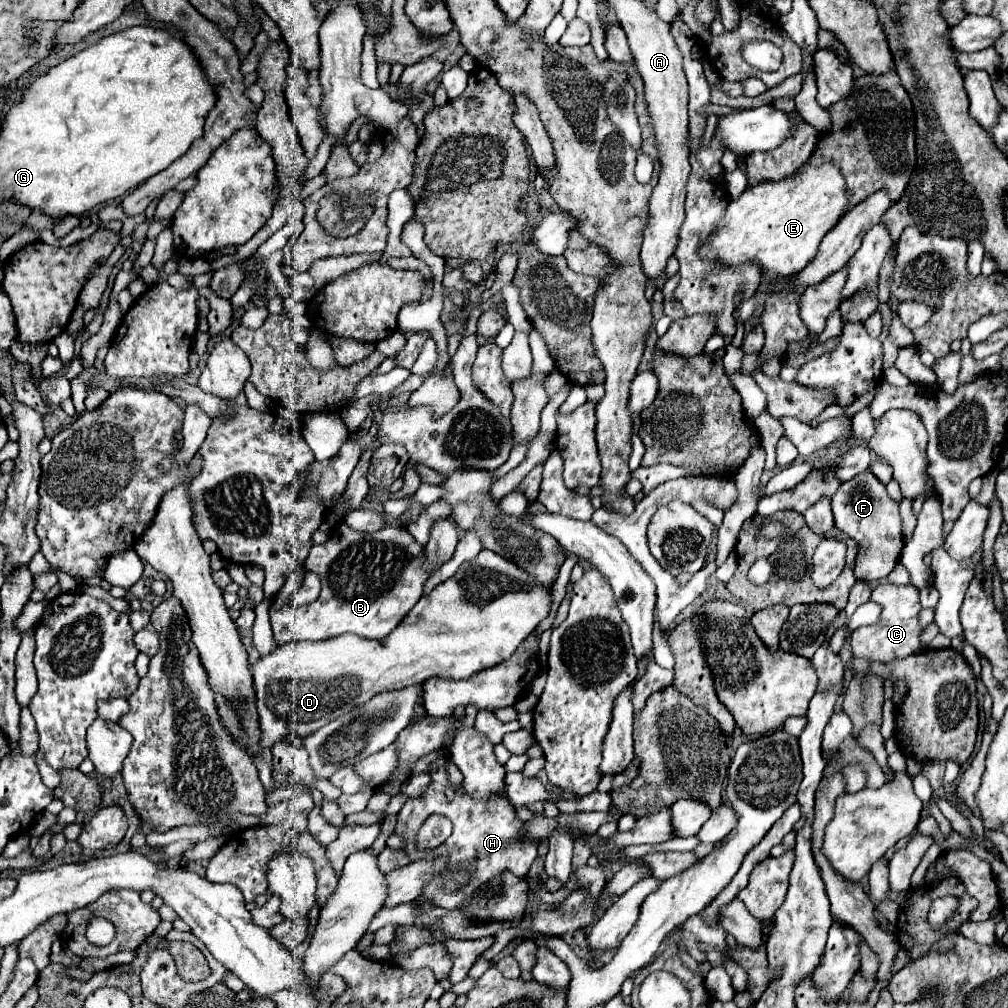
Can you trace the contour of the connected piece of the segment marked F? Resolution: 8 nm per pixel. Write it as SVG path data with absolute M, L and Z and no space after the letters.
M870 471L856 475L854 479L842 483L832 495L832 513L836 527L856 539L861 547L854 565L856 579L874 581L886 577L898 563L904 547L900 509L898 503L888 497L886 485L880 483Z

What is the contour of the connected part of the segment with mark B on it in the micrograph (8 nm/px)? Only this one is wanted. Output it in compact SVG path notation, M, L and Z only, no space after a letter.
M340 523L326 543L314 545L310 549L304 561L304 571L314 571L322 579L324 589L318 601L306 607L291 607L289 598L300 589L302 571L292 571L286 579L286 585L274 596L270 607L270 625L274 631L274 639L278 641L278 645L284 645L288 641L324 641L344 633L354 633L366 639L382 639L392 629L396 629L396 625L408 615L408 611L422 597L422 587L424 581L428 579L428 573L422 569L422 565L424 565L424 547L416 545L414 537L404 527L392 525L376 533L360 533L352 531L346 523Z

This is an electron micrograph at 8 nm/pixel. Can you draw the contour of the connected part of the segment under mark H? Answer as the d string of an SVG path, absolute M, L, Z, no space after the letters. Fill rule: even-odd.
M440 753L440 757L436 759L436 765L432 765L432 785L428 787L428 791L420 797L409 798L406 805L402 807L402 811L398 813L398 821L396 821L396 835L402 837L404 841L404 851L408 853L410 861L420 861L420 859L436 859L440 855L446 855L454 865L462 865L468 867L472 873L476 873L476 879L468 885L462 887L458 893L452 893L450 899L446 897L438 897L440 885L428 885L422 889L420 897L430 901L436 907L444 909L462 909L464 905L470 903L474 891L490 881L492 877L498 877L502 871L510 871L516 877L526 877L532 861L538 855L538 841L530 841L524 837L524 821L520 821L514 813L514 807L510 805L508 799L498 799L498 801L476 801L468 795L458 793L454 787L450 787L448 783L448 773L446 773L446 753ZM432 813L440 813L446 815L448 819L452 819L454 823L454 833L448 837L446 843L442 843L436 849L428 849L428 851L418 851L414 845L416 833L420 829L420 825L424 823L426 817L430 817Z

